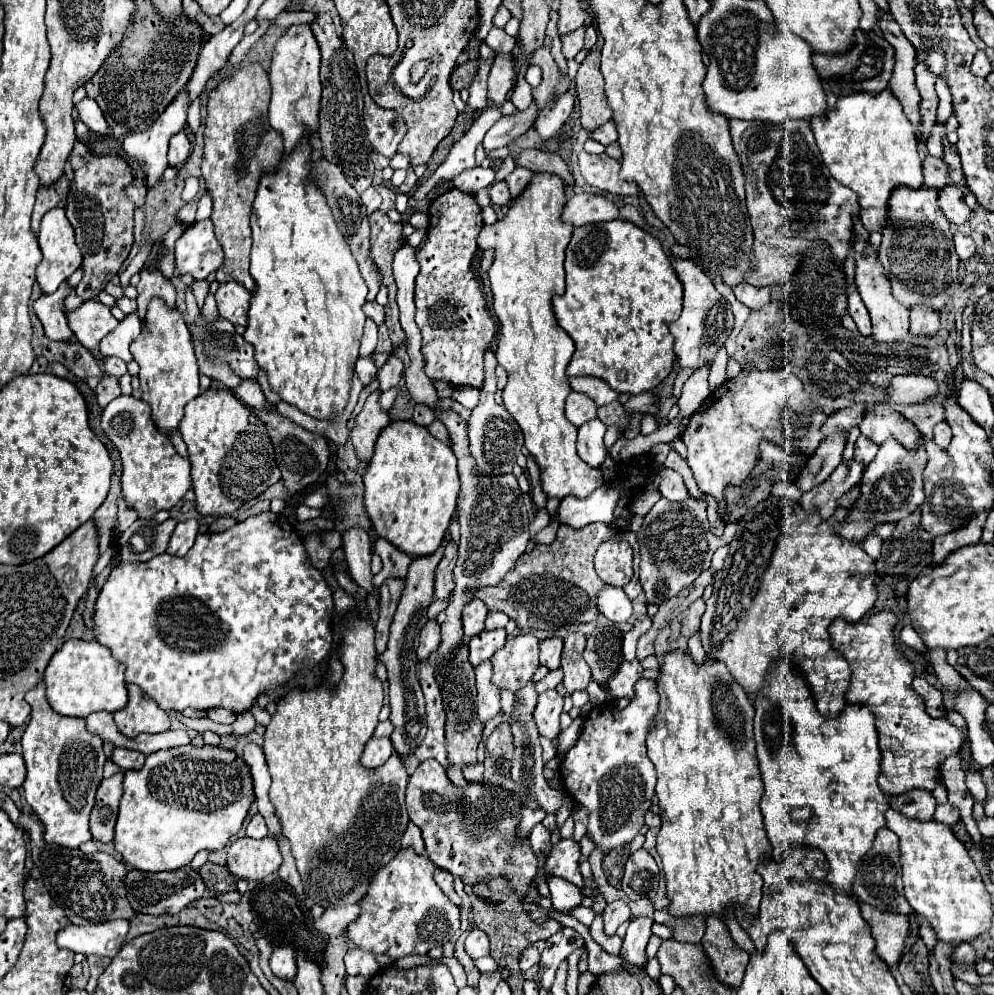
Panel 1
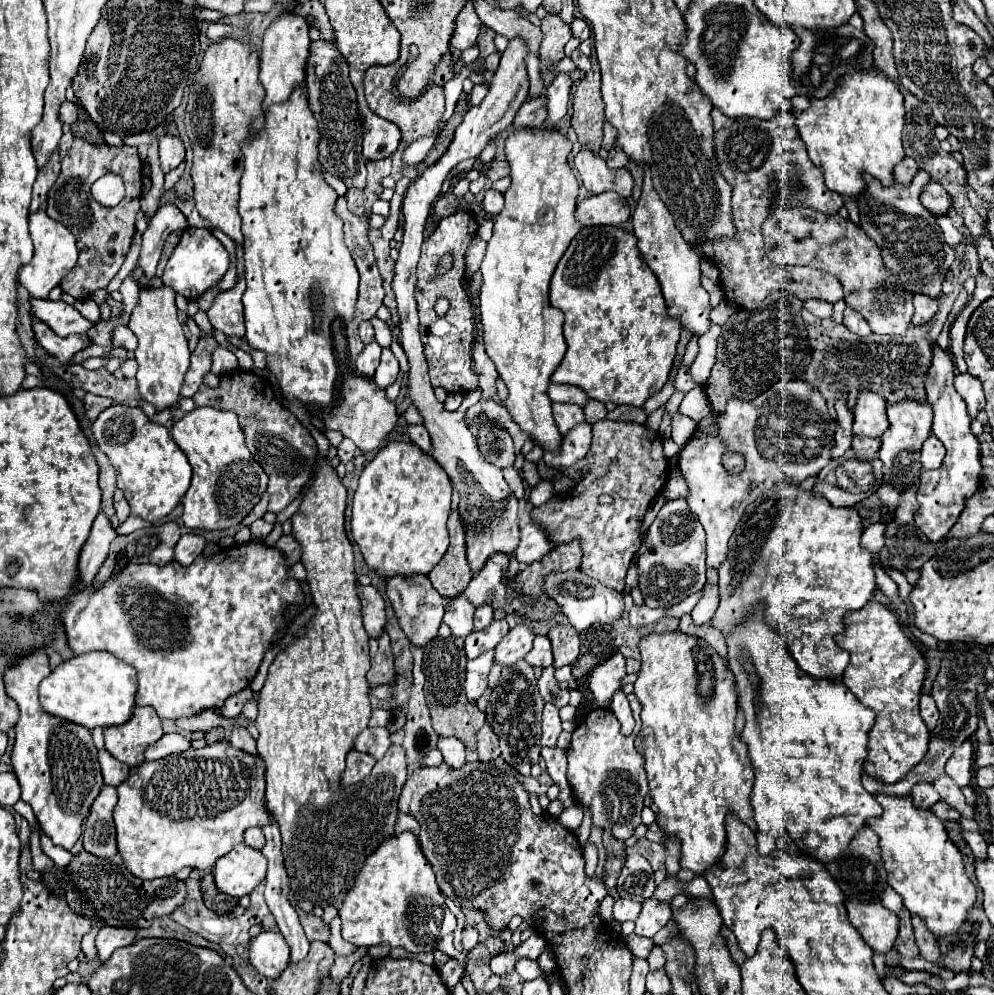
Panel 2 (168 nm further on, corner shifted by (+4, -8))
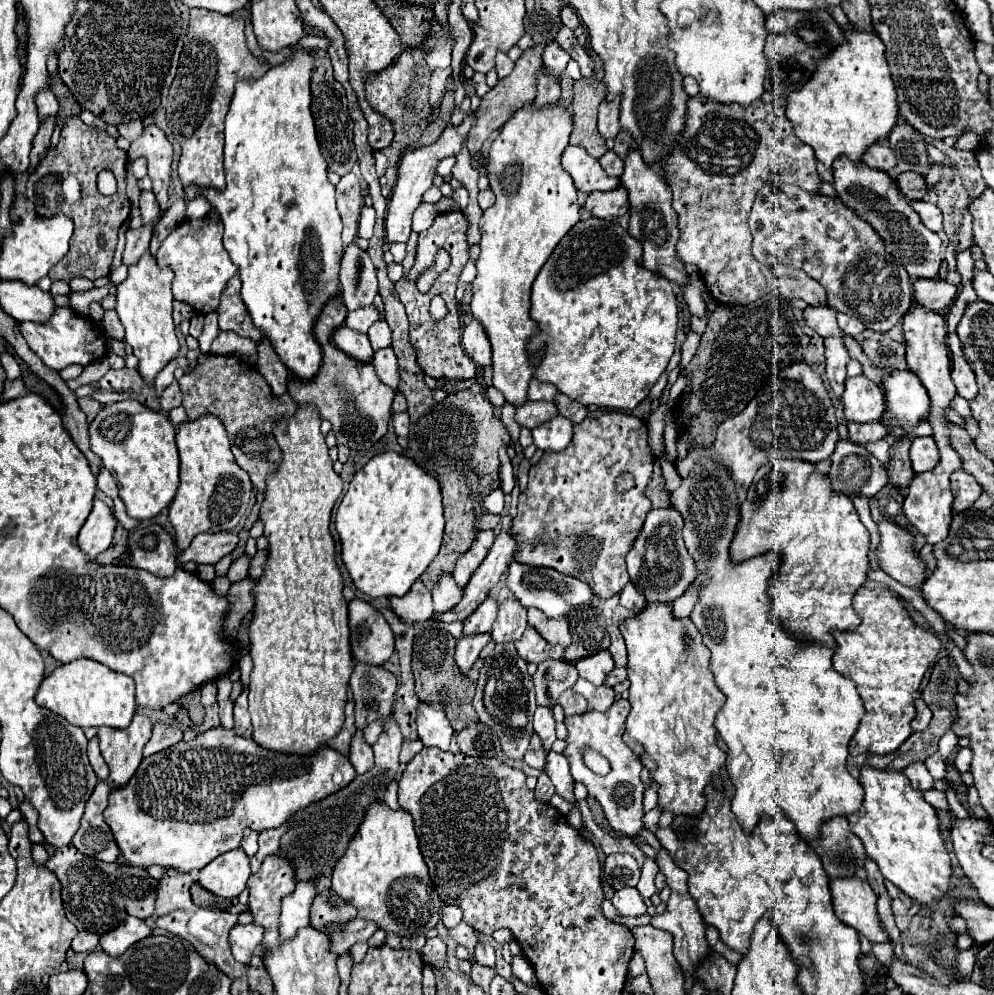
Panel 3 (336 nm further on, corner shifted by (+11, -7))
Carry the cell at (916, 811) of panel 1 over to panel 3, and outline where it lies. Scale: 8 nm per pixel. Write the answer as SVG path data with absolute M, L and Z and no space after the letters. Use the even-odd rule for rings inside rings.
M922 762L910 764L910 766L904 770L904 774L906 774L908 780L912 782L912 786L914 786L916 790L920 790L920 792L926 792L926 790L930 790L930 788L934 786L932 776L930 776L926 764L922 764Z

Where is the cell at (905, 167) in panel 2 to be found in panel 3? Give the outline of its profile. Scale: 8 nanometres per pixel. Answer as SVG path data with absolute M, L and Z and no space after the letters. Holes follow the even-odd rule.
M872 144L872 148L868 148L868 152L864 154L864 162L872 168L886 172L896 166L896 154L886 144Z

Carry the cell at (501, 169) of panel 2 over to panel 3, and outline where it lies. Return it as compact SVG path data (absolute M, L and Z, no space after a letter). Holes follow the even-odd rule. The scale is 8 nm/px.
M544 42L542 44L536 44L534 48L526 50L520 60L516 62L514 66L514 72L500 80L488 94L482 96L482 102L480 102L480 108L476 112L476 124L472 124L470 128L470 134L468 134L468 150L472 154L476 154L484 140L494 132L494 130L500 130L504 126L504 122L512 116L512 112L524 104L530 104L534 98L536 98L536 72L542 68L542 52L544 52Z

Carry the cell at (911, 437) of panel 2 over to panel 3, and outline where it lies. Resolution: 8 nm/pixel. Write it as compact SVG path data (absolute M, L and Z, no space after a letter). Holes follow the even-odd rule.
M910 370L894 372L884 380L886 386L886 414L882 420L890 426L900 426L902 430L910 430L920 420L928 416L928 392L920 378L916 378Z

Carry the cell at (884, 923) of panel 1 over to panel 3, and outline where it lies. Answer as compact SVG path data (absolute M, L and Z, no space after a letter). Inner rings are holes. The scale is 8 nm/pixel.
M830 880L830 892L834 912L844 924L864 934L870 942L888 940L876 918L876 894L866 880Z

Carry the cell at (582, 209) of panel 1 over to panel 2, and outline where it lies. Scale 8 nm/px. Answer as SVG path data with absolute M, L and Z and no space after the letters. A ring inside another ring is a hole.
M611 191L583 199L581 203L577 203L577 211L575 211L575 219L583 227L621 225L629 219L629 215L631 211L629 211L627 199Z

